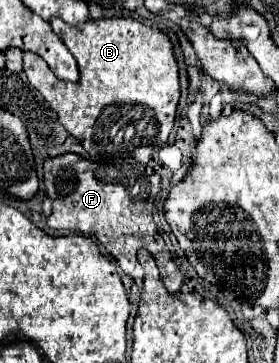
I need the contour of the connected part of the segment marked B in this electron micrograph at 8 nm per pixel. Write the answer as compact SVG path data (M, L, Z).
M54 17L50 25L76 57L80 83L58 81L36 54L24 53L28 81L44 95L92 161L122 165L134 159L148 165L154 149L168 141L180 99L180 69L166 33L134 19L100 19L72 27Z

